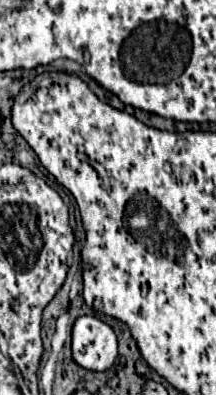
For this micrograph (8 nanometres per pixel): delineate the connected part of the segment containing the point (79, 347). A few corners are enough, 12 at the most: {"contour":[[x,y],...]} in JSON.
{"contour":[[95,316],[73,324],[73,360],[93,372],[116,362],[118,340]]}

